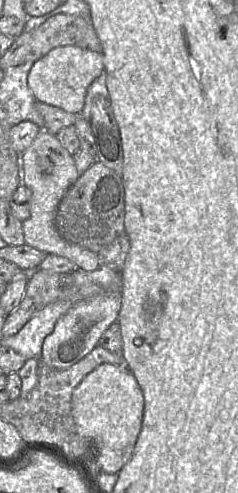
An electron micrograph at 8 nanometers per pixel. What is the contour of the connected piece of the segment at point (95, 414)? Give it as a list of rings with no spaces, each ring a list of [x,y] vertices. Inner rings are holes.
[[[99,365],[74,389],[72,413],[79,433],[94,442],[101,470],[119,473],[133,455],[143,421],[144,395],[132,372],[126,366]]]

